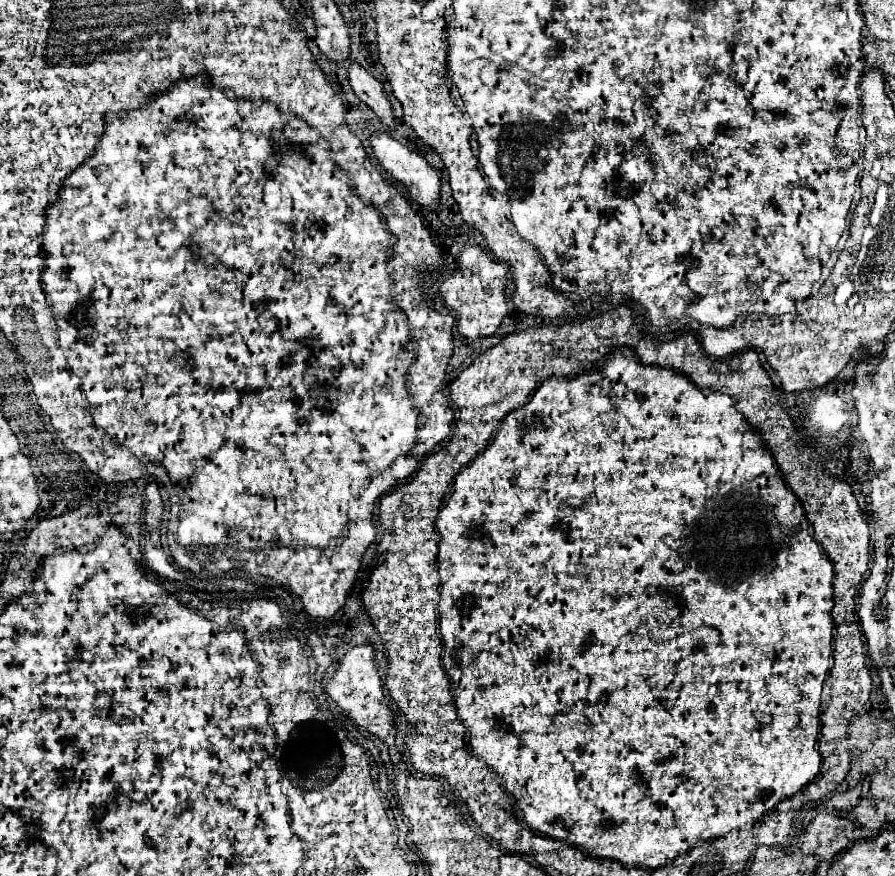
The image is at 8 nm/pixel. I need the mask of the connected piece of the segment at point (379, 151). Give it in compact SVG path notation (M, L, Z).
M373 132L369 140L371 140L371 148L373 148L375 158L379 160L379 164L395 180L399 180L401 184L407 186L411 198L415 202L419 202L421 206L425 206L429 210L435 210L439 206L439 190L441 190L441 174L439 174L439 170L435 170L433 166L429 166L427 160L421 154L417 154L417 152L405 148L403 144L399 144L397 140L393 140L387 132Z

